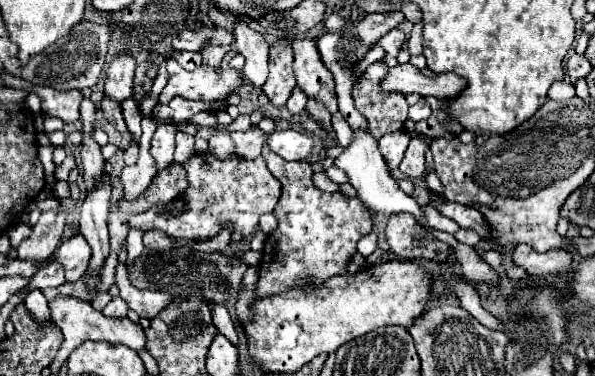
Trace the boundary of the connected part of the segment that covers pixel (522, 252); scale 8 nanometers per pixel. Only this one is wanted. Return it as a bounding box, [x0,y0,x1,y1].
[512,245,572,275]

